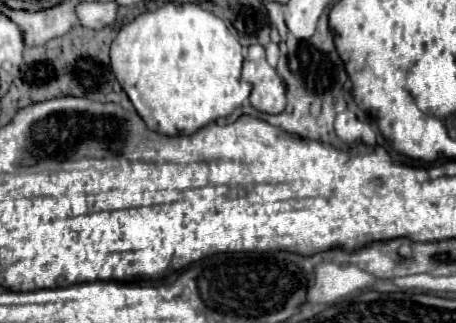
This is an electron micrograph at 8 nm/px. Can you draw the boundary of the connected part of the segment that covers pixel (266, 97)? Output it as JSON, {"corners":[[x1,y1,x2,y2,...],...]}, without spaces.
{"corners":[[249,46,247,58,243,60,243,80,253,84,251,104,259,112,279,114,285,110,285,84,275,68,267,64,263,46]]}

